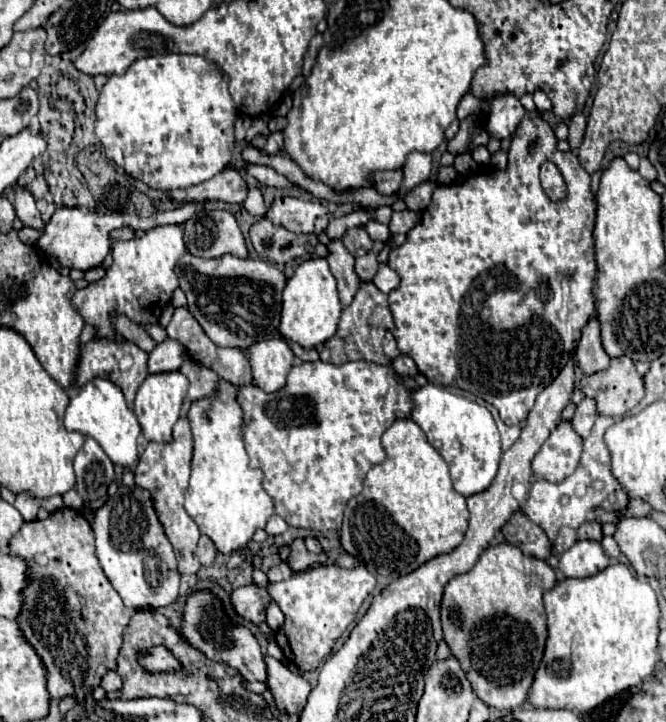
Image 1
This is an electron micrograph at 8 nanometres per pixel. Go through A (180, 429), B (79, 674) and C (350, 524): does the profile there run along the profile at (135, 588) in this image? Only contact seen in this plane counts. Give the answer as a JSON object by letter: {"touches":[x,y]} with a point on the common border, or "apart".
{"A":{"touches":[161,525]},"B":{"touches":[104,571]},"C":"apart"}

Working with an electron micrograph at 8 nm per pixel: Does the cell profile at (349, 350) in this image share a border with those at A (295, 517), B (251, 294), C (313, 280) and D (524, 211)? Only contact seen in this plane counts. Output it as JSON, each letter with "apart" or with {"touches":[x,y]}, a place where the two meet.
{"A":{"touches":[355,360]},"B":"apart","C":{"touches":[336,328]},"D":{"touches":[393,324]}}

